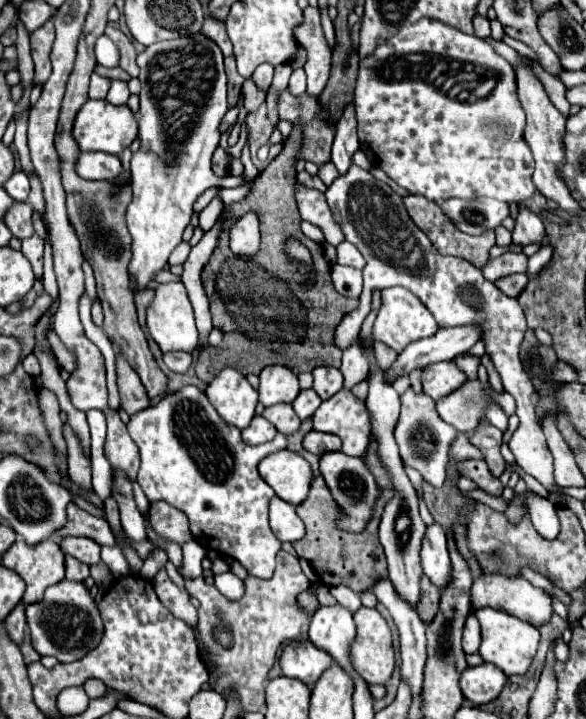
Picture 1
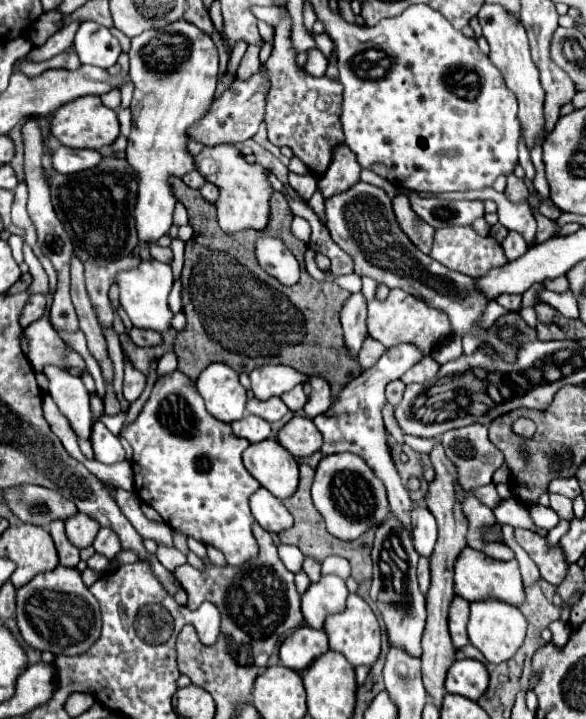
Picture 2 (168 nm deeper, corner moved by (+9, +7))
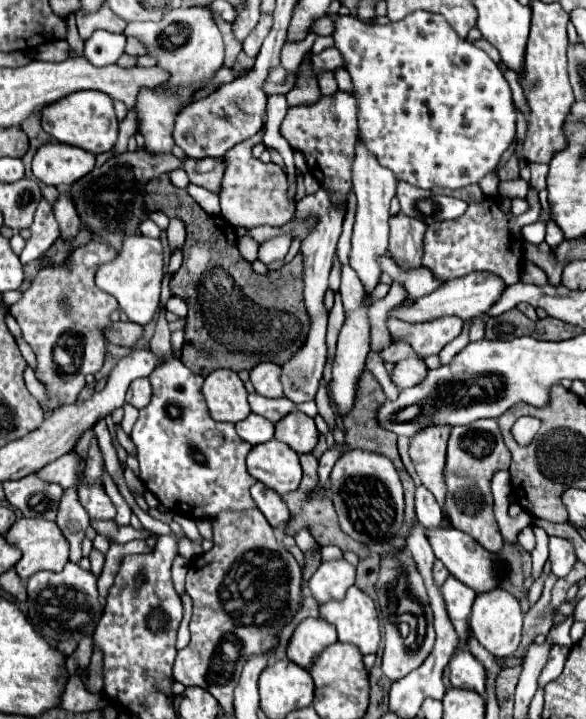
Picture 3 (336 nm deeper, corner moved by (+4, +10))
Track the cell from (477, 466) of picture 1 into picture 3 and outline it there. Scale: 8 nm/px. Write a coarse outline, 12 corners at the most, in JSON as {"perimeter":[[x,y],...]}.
{"perimeter":[[424,428],[410,440],[422,484],[446,516],[446,444],[450,428]]}

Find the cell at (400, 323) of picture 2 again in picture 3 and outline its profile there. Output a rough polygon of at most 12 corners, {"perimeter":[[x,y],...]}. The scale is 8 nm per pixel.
{"perimeter":[[388,314],[394,342],[420,358],[438,354],[460,334],[458,316],[404,322]]}

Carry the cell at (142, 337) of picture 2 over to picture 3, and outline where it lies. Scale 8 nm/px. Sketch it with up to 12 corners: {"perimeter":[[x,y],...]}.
{"perimeter":[[114,322],[106,338],[132,348],[144,328],[134,322]]}

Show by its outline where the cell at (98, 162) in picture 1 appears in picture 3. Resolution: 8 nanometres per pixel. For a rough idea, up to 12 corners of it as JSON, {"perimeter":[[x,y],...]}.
{"perimeter":[[62,142],[38,148],[32,172],[68,188],[96,166],[96,156]]}

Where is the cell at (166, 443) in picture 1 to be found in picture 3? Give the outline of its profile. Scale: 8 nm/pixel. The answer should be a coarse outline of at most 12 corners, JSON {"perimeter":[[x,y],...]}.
{"perimeter":[[170,354],[132,428],[142,484],[170,512],[254,508],[252,444],[212,420],[204,378]]}

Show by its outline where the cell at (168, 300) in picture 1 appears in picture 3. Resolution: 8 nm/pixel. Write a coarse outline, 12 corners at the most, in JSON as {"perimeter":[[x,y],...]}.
{"perimeter":[[128,236],[96,272],[136,324],[154,320],[164,278],[160,240]]}

